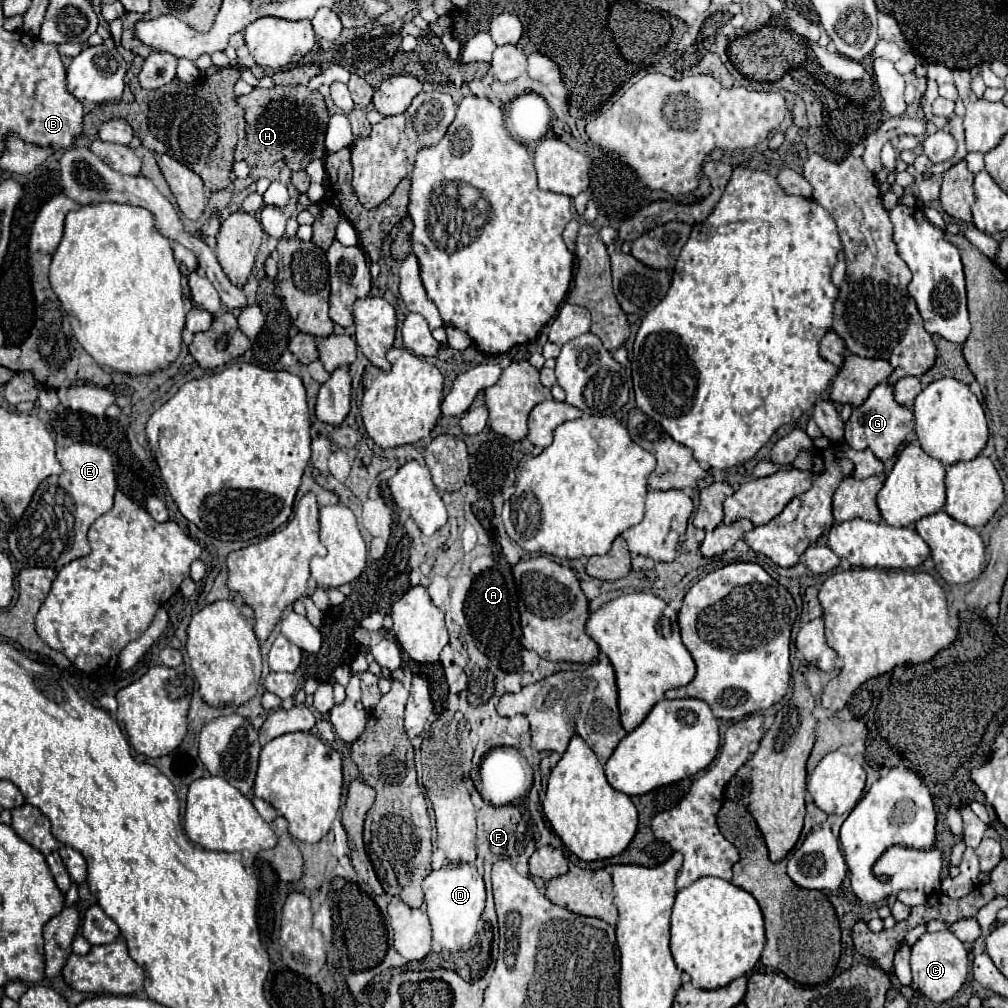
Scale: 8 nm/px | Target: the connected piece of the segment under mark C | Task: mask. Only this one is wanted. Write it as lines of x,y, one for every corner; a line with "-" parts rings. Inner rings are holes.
951,931
925,933
911,949
911,971
913,987
933,1003
943,1003
951,999
965,983
969,973
969,953

